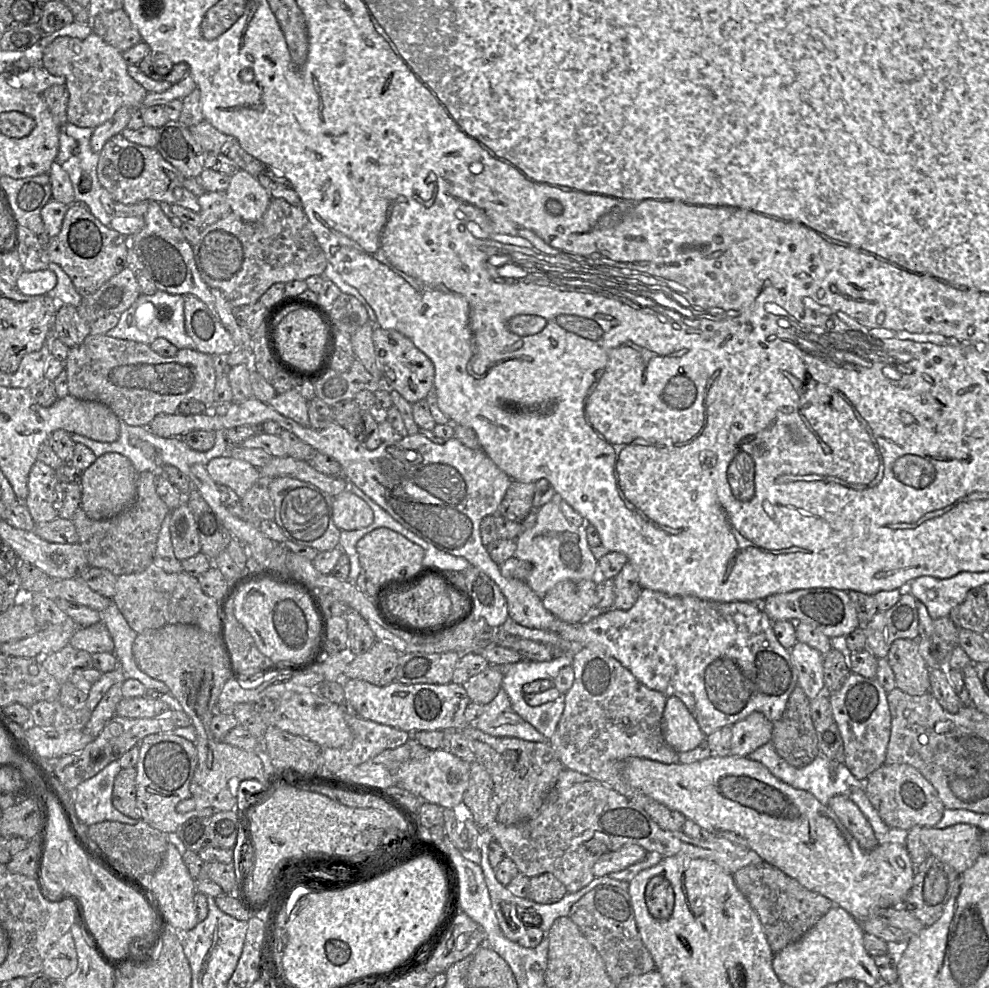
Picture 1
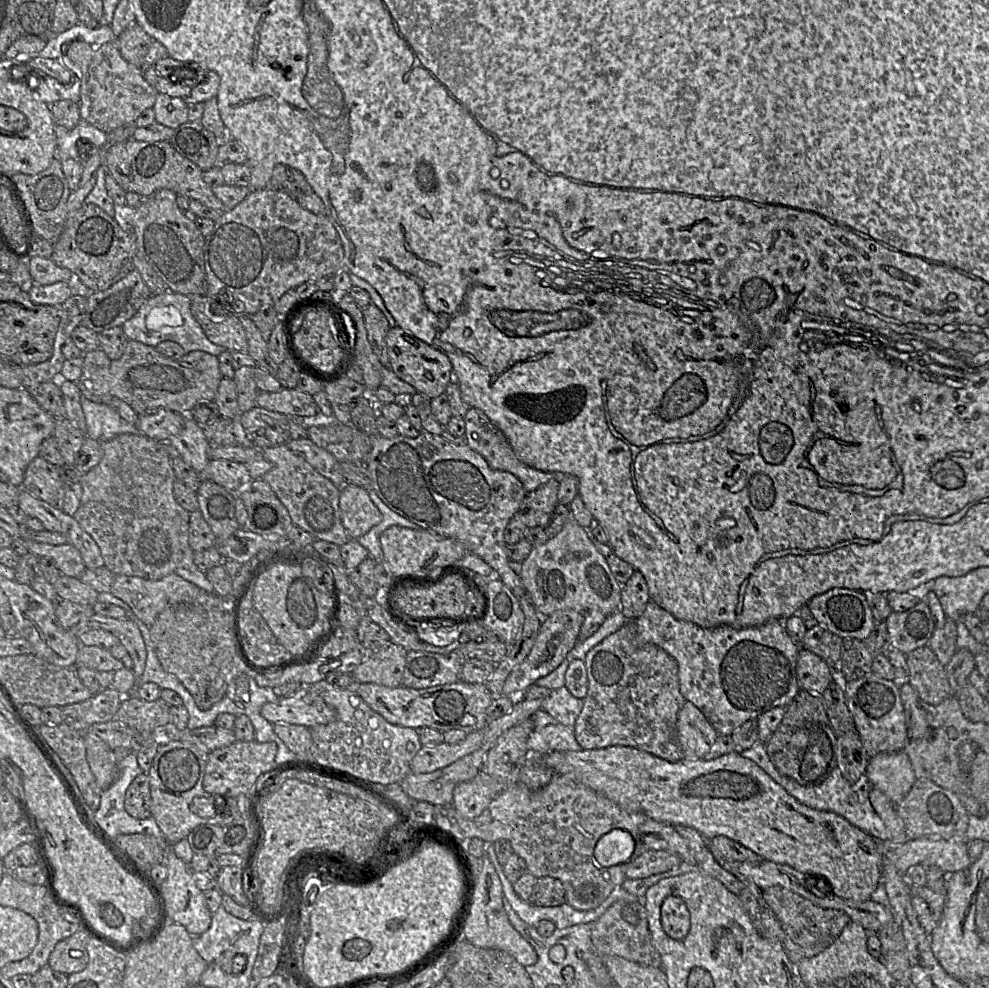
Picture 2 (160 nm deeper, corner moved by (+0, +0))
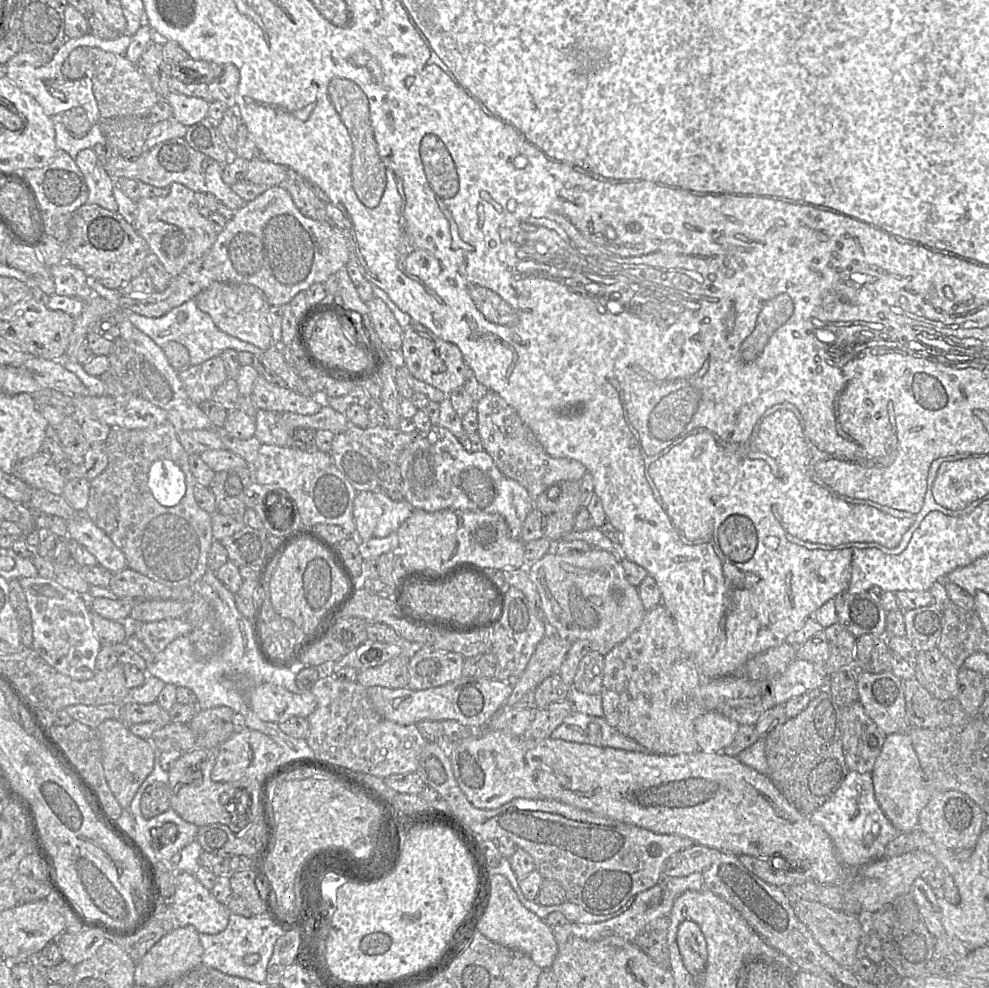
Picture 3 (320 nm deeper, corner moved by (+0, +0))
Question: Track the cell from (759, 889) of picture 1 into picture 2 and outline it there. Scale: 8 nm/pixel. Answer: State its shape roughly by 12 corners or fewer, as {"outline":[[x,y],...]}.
{"outline":[[781,886],[762,898],[793,964],[829,947],[850,921]]}

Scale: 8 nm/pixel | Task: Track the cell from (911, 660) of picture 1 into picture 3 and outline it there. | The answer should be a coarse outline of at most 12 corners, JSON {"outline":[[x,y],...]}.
{"outline":[[936,647],[918,652],[915,679],[956,699],[959,668]]}

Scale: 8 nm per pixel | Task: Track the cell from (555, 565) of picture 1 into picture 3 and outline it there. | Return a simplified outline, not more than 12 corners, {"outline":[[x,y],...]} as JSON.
{"outline":[[593,548],[527,566],[543,619],[605,656],[646,610],[621,557]]}

